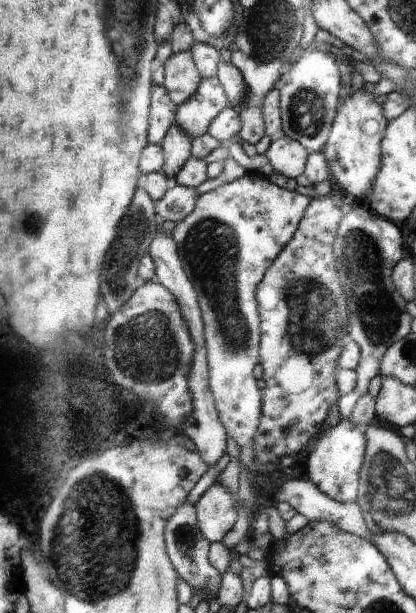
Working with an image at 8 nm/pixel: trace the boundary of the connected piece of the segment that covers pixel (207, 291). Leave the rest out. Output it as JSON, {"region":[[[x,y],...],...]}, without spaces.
{"region":[[[246,172],[240,178],[200,195],[196,210],[186,220],[177,223],[173,231],[184,268],[199,292],[201,306],[204,310],[208,382],[220,422],[226,429],[227,435],[238,444],[240,460],[246,466],[249,474],[254,474],[254,470],[260,470],[260,472],[256,472],[256,477],[263,474],[262,466],[257,462],[256,432],[258,422],[260,422],[262,402],[260,402],[260,392],[258,392],[256,380],[252,376],[252,370],[260,360],[258,358],[260,314],[256,290],[258,290],[258,284],[262,282],[266,270],[272,266],[284,246],[292,240],[306,208],[310,206],[310,200],[311,197],[302,195],[297,190],[282,190],[267,178]]]}

